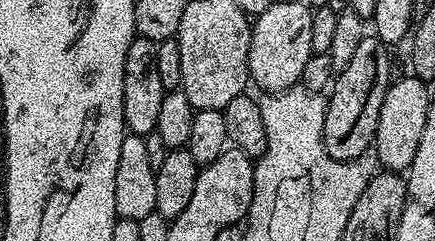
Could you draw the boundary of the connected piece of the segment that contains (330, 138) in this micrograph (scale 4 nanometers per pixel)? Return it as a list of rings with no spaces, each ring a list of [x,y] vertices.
[[[365,34],[358,50],[354,50],[354,58],[350,58],[350,62],[346,62],[346,66],[339,69],[338,75],[331,81],[324,119],[324,145],[330,158],[357,160],[363,152],[373,147],[382,98],[393,75],[388,52],[389,45],[382,43],[374,34]]]

